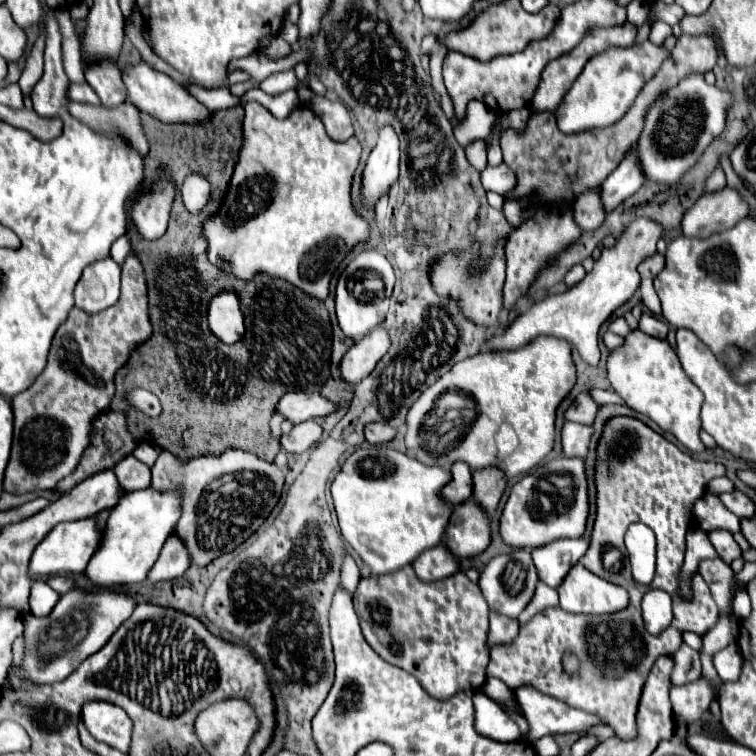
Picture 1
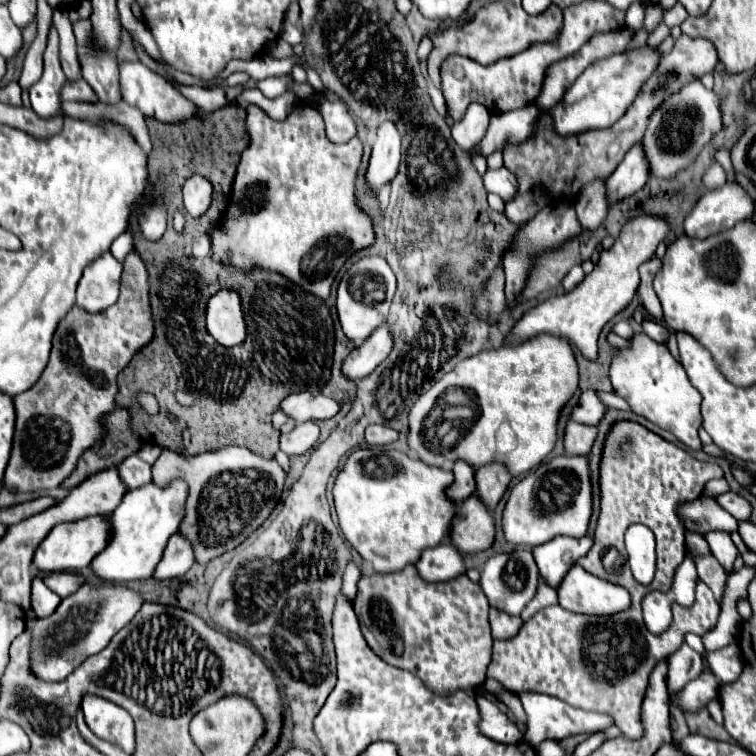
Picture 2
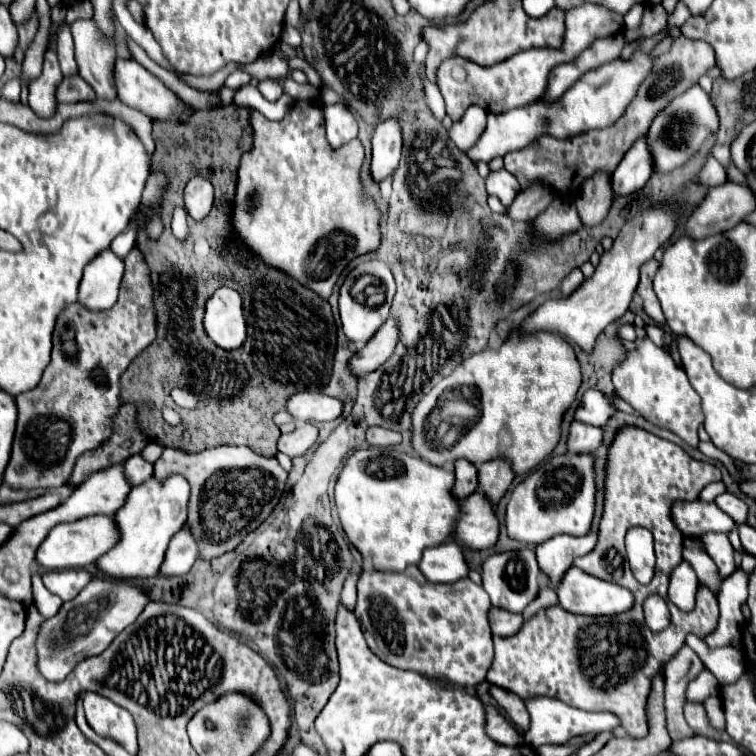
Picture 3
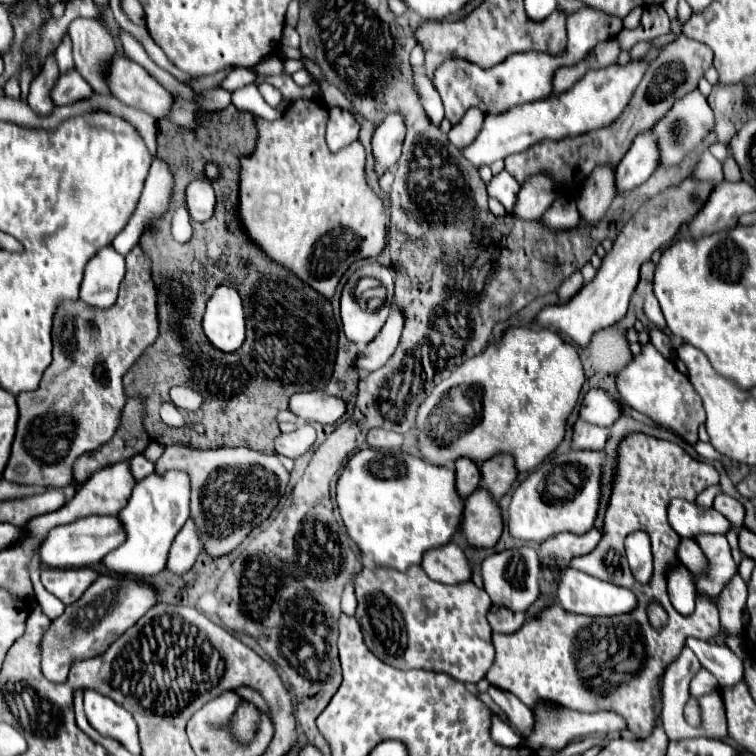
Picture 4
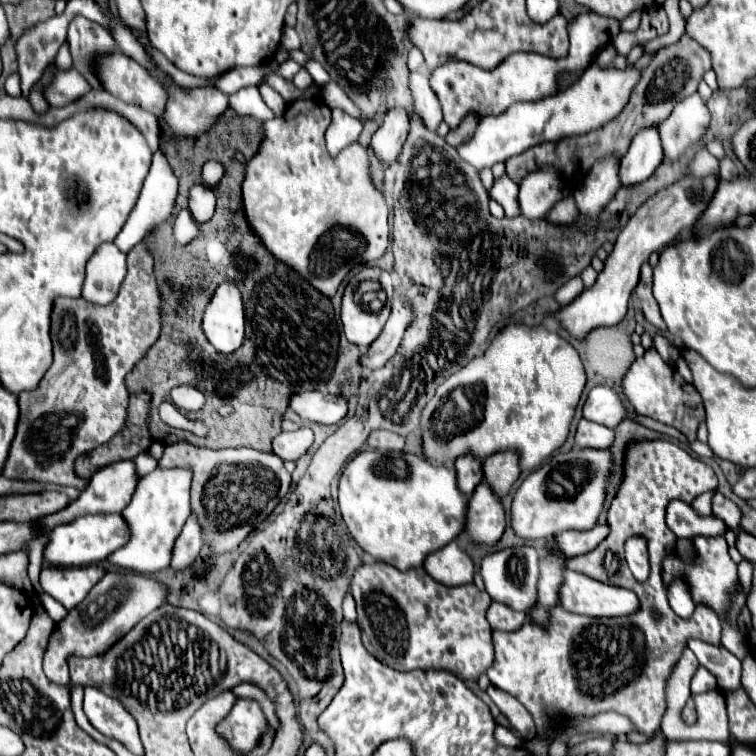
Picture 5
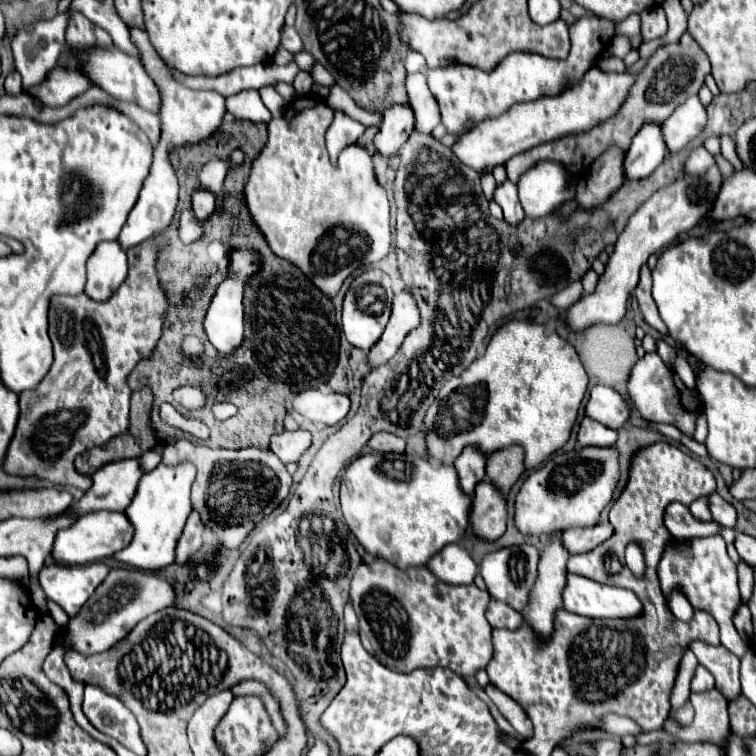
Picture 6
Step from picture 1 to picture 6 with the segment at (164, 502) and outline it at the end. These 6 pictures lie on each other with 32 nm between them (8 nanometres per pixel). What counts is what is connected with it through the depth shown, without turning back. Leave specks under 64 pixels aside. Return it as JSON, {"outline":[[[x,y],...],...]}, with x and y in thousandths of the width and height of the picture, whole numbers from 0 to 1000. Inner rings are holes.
{"outline":[[[238,611],[233,616],[212,614],[201,624],[193,624],[185,632],[180,656],[167,672],[167,683],[177,693],[177,714],[164,728],[153,730],[151,738],[169,751],[206,757],[225,749],[233,738],[233,720],[241,709],[249,680],[254,677],[251,667],[251,643],[259,632],[259,616],[254,611]]]}

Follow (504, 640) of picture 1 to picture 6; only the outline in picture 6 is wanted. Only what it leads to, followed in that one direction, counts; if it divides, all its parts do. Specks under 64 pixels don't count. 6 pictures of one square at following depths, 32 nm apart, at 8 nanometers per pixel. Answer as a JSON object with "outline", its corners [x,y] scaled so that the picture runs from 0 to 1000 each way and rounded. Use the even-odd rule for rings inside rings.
{"outline":[[[651,794],[643,804],[643,817],[648,823],[651,831],[669,831],[669,833],[683,833],[690,828],[690,815],[688,810],[683,810],[680,804],[675,804],[672,799],[661,796],[661,794]]]}

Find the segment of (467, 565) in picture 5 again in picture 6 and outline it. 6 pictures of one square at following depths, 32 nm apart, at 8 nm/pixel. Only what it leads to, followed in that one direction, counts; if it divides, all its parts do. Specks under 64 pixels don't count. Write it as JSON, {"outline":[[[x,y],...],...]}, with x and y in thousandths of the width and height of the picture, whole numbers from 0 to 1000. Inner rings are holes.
{"outline":[[[593,720],[569,738],[566,751],[590,772],[624,772],[632,759],[630,743],[608,720]]]}

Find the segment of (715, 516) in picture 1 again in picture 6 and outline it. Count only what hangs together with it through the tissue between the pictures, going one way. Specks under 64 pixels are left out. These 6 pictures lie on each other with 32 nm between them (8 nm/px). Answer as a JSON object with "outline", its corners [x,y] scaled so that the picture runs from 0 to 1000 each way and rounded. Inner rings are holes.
{"outline":[[[889,664],[881,672],[878,693],[881,693],[884,704],[894,714],[913,714],[913,712],[942,709],[942,706],[950,706],[950,701],[952,701],[952,693],[947,693],[947,690],[926,690],[926,688],[921,688],[913,680],[910,669],[905,669],[899,664]]]}

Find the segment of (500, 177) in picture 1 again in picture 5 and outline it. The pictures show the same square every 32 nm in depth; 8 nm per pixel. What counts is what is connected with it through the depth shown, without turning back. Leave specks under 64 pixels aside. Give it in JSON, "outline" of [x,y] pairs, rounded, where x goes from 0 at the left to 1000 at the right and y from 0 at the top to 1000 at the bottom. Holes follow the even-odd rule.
{"outline":[[[667,230],[661,238],[653,241],[648,259],[667,275],[669,288],[683,288],[688,286],[688,272],[685,272],[685,243]]]}

